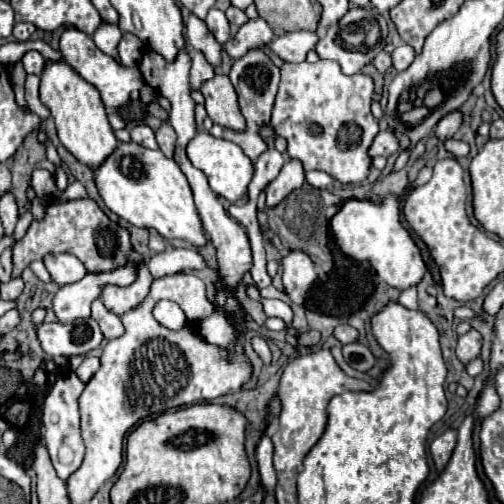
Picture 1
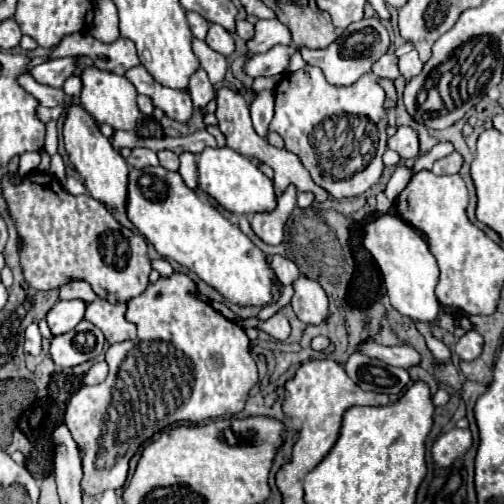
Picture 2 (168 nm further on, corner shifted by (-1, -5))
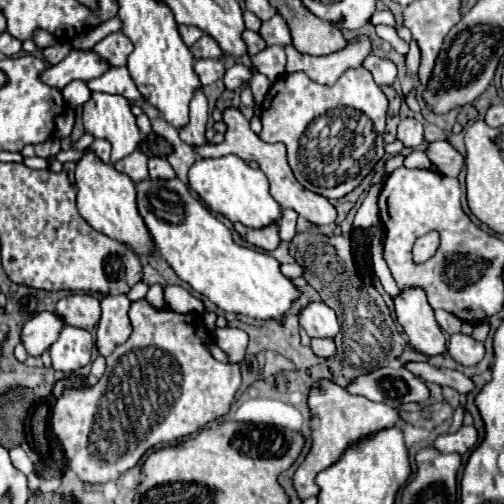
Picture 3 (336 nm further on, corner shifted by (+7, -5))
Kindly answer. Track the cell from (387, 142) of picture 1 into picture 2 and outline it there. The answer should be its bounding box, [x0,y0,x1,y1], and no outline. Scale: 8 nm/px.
[388,127,418,159]

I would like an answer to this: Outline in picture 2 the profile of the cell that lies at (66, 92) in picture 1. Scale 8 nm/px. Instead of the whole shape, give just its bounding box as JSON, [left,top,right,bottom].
[64,101,128,207]

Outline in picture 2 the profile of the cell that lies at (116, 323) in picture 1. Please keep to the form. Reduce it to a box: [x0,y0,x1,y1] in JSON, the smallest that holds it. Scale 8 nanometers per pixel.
[86,297,136,345]

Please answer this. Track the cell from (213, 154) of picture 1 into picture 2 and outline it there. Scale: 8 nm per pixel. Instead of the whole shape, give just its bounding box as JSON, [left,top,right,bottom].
[198,147,276,215]

